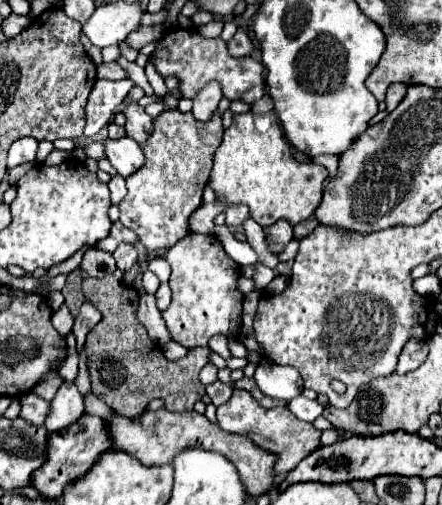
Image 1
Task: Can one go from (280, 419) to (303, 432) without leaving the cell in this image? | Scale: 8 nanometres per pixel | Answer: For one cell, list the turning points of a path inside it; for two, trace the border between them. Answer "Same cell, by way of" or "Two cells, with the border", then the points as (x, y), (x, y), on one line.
Same cell, by way of (302, 435)

